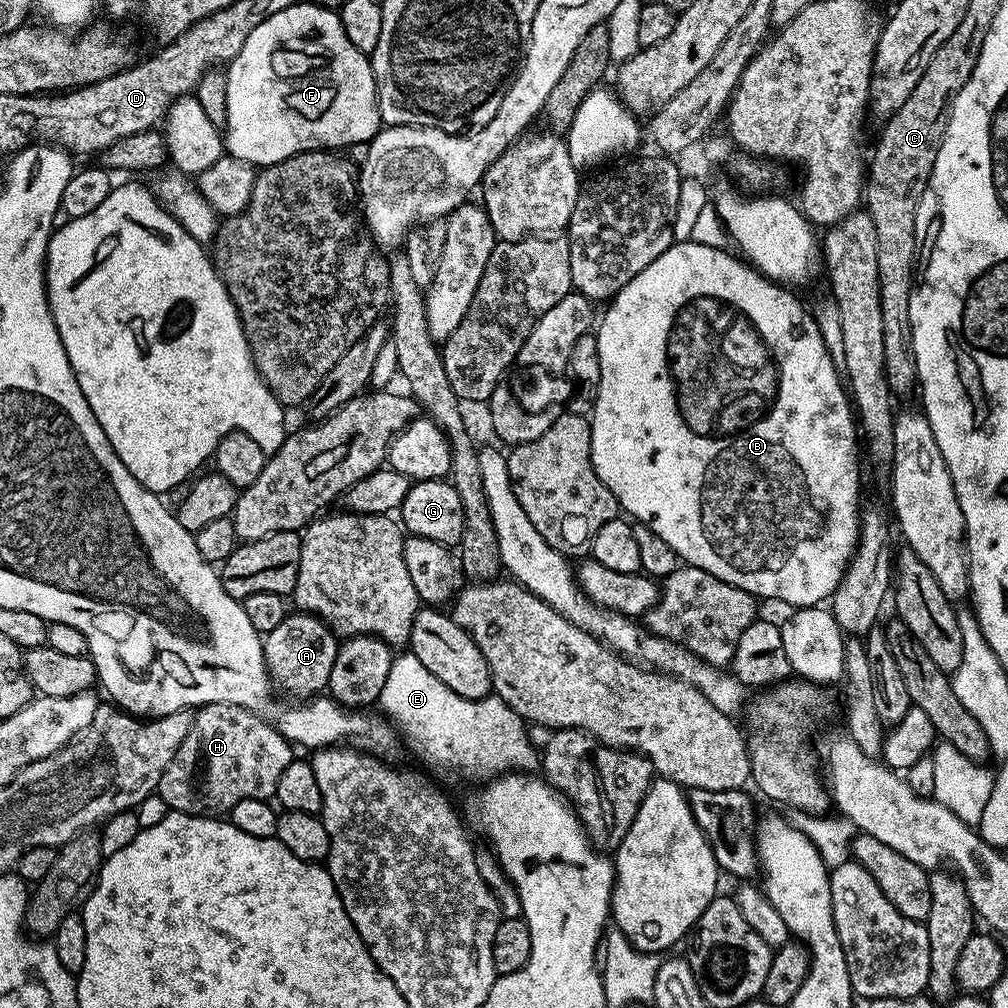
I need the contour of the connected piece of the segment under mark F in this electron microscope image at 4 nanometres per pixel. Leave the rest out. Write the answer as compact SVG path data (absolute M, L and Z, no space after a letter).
M298 2L286 10L278 10L278 14L274 14L270 18L266 18L266 22L262 22L262 26L255 28L250 33L250 38L246 38L246 46L242 46L242 50L238 50L238 54L234 57L232 63L227 65L226 71L228 74L228 81L226 82L226 122L222 132L224 147L227 155L238 158L257 169L266 169L272 164L290 158L294 154L321 150L340 150L342 146L344 148L356 143L367 144L369 140L376 137L376 133L382 127L380 111L376 105L376 83L372 73L371 59L362 50L358 50L358 46L354 46L354 42L350 42L350 38L346 38L346 30L342 30L339 11L323 8L319 2L312 2L312 4Z

